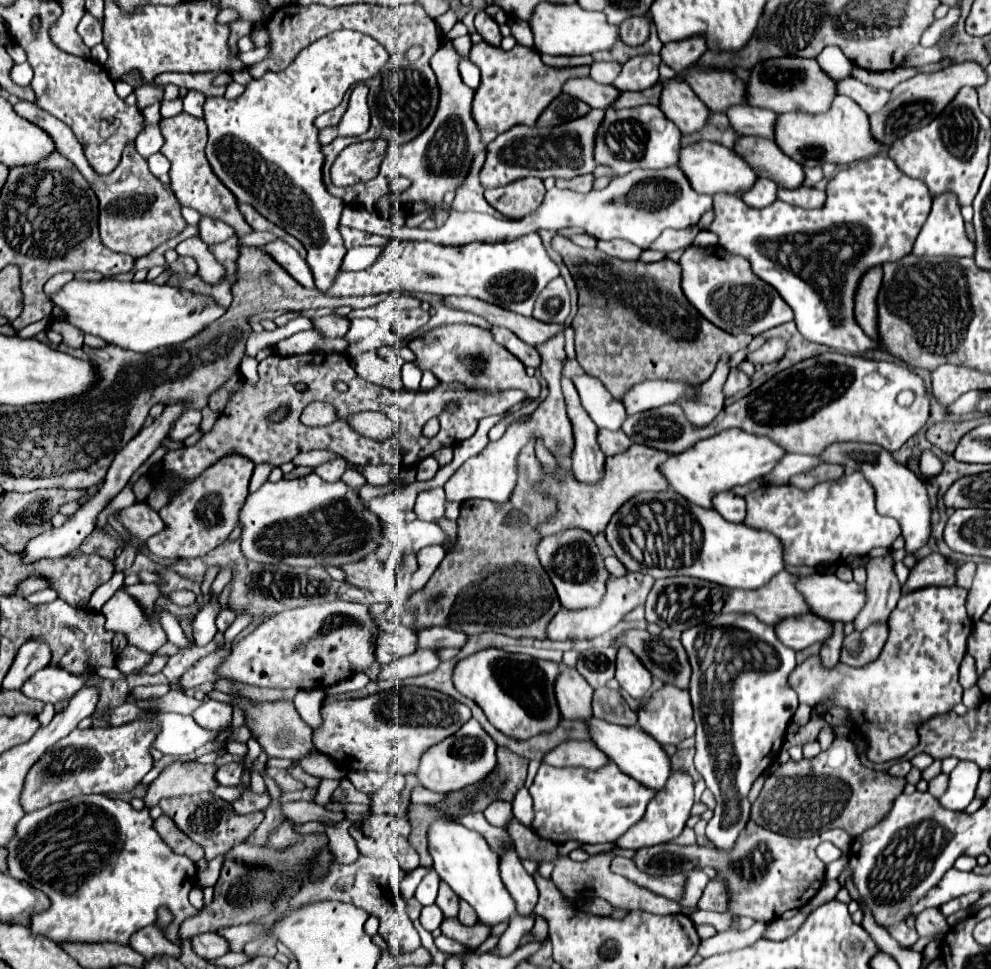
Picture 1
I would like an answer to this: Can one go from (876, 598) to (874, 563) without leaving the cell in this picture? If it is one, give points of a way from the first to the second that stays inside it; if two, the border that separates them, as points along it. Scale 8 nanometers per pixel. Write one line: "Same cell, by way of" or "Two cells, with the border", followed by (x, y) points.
Same cell, by way of (875, 581)

